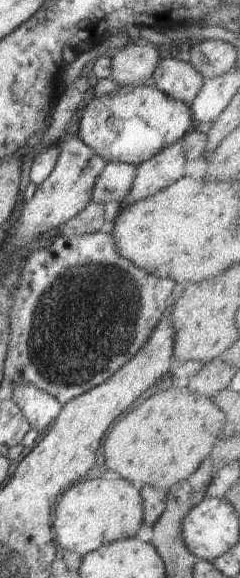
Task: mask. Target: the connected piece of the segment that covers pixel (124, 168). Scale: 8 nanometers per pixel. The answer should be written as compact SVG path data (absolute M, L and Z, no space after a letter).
M126 162L107 163L103 173L95 181L92 199L103 204L117 201L122 205L127 193L131 191L135 177L137 177L137 165Z

